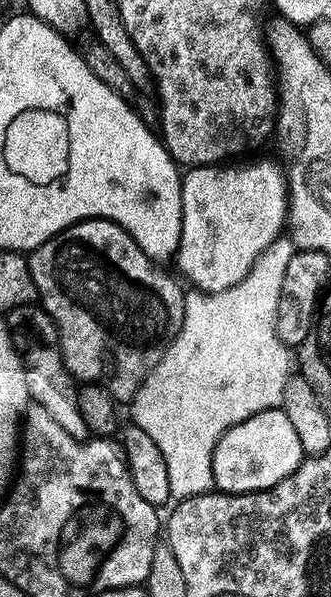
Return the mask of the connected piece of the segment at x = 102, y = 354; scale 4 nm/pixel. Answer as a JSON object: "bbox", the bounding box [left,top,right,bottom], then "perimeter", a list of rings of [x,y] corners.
{"bbox":[27,218,185,404],"perimeter":[[[88,218],[84,222],[75,222],[73,226],[67,226],[60,234],[46,240],[40,247],[27,255],[30,276],[34,276],[36,285],[36,297],[39,305],[54,320],[60,337],[58,349],[64,358],[64,366],[72,373],[72,377],[84,384],[99,384],[108,389],[116,398],[117,403],[128,404],[135,398],[140,385],[154,372],[154,368],[162,360],[162,356],[172,346],[172,341],[178,336],[184,319],[185,291],[167,274],[163,265],[157,264],[138,248],[136,241],[132,239],[116,222],[110,222],[107,218]]]}

